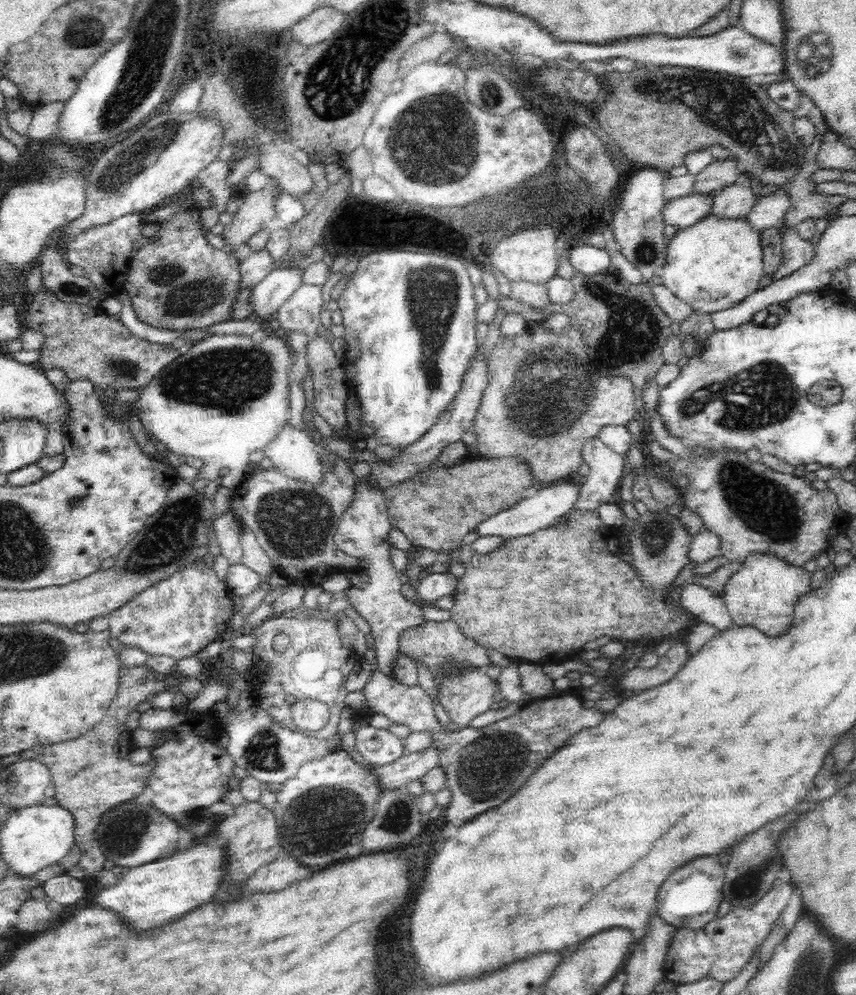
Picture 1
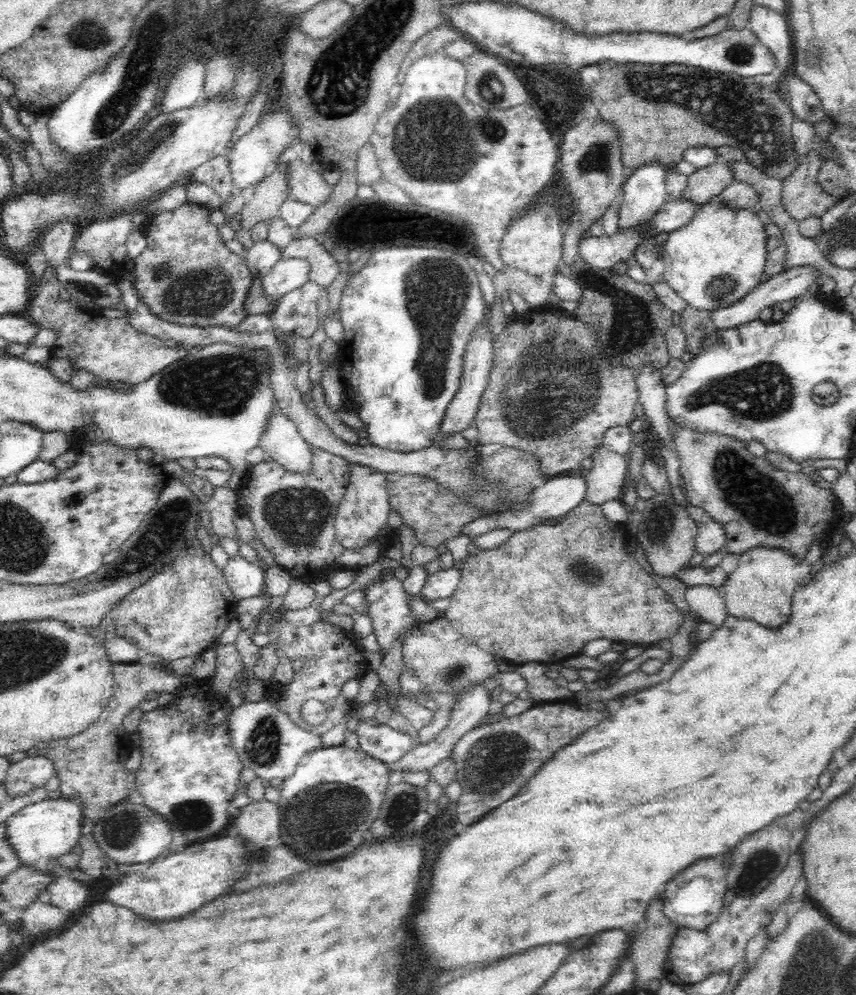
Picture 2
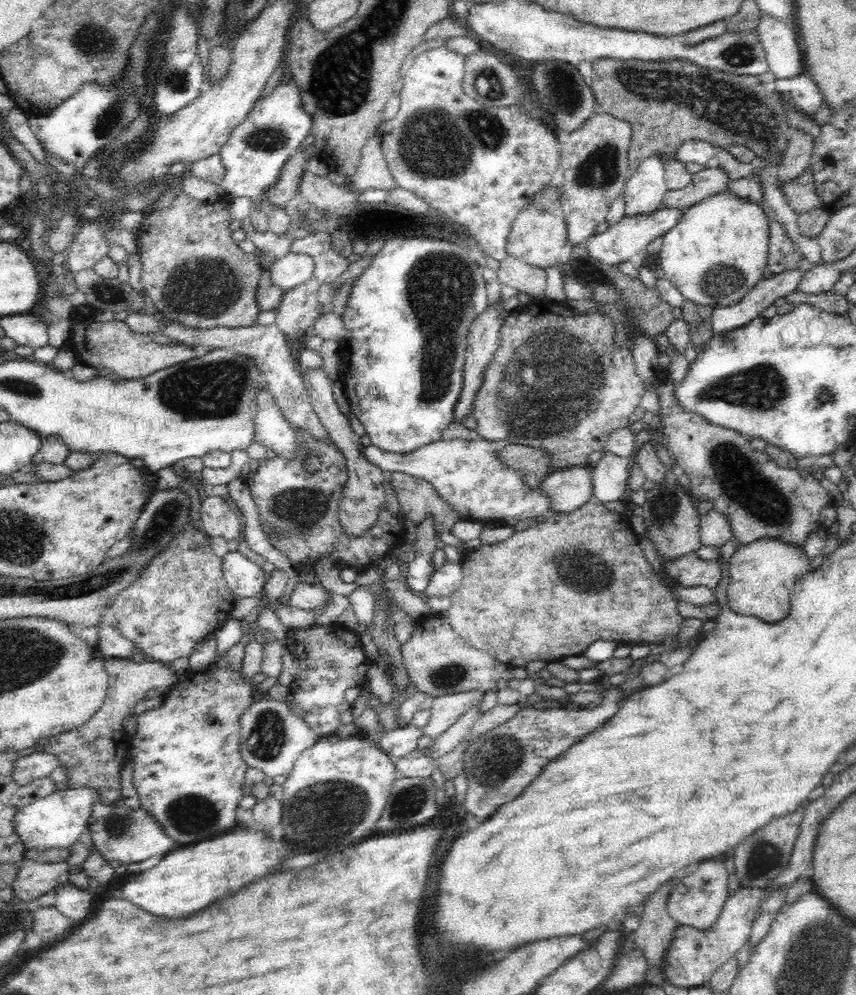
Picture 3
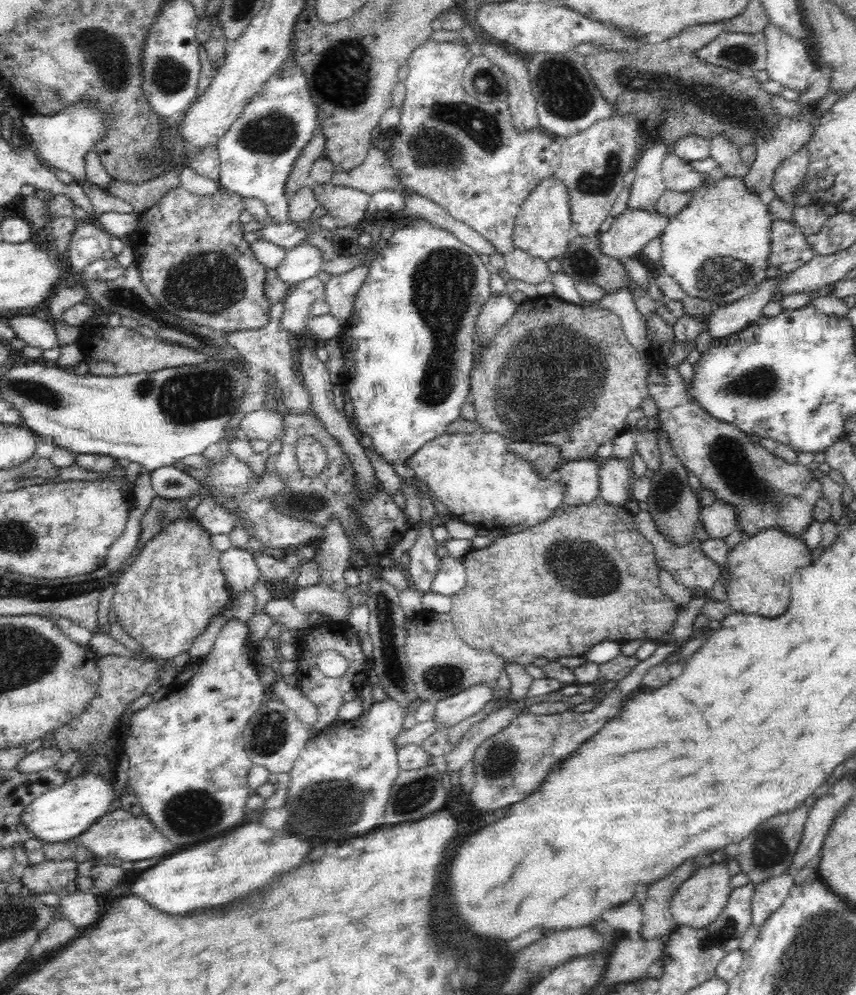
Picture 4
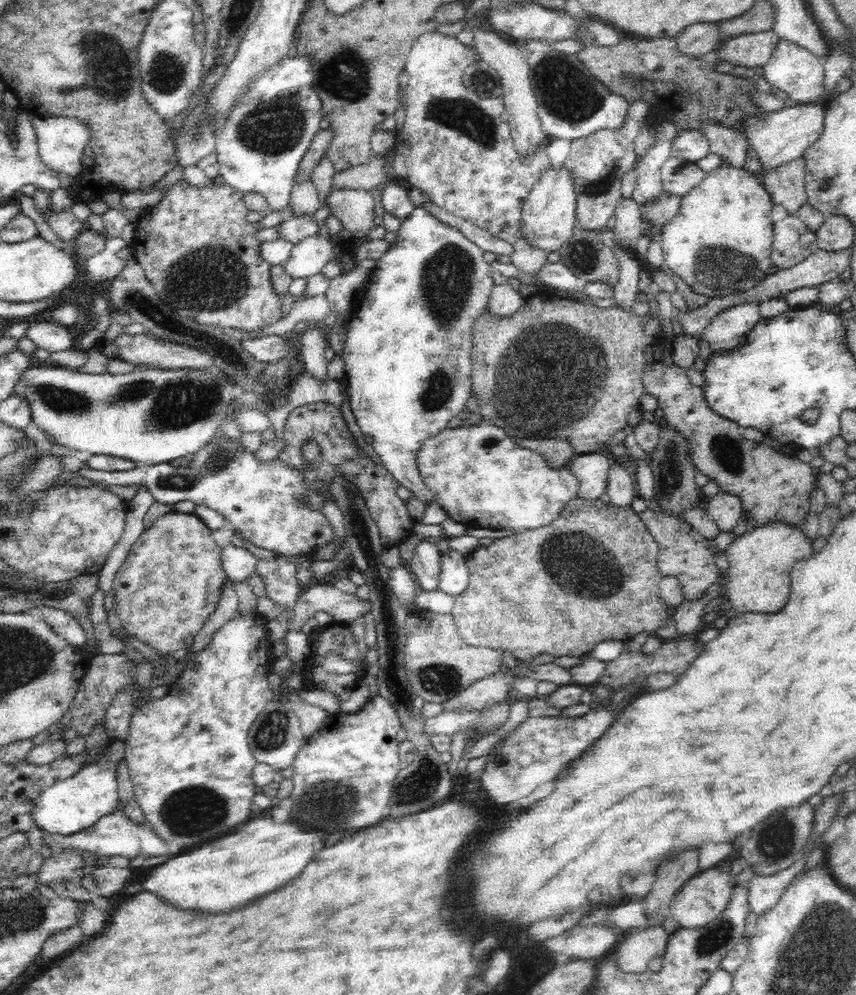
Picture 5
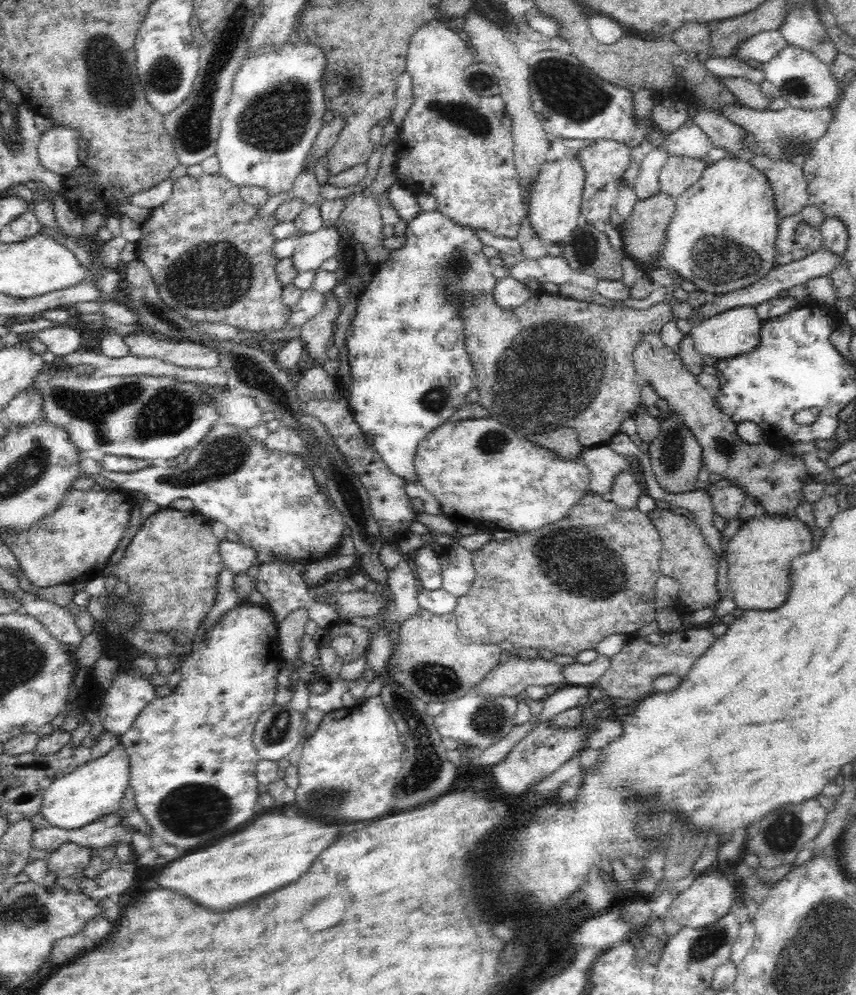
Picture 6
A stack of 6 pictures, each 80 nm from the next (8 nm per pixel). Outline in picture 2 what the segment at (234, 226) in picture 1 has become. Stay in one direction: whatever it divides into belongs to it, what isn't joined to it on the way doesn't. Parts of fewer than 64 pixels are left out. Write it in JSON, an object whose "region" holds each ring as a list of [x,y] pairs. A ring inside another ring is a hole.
{"region":[[[280,162],[280,166],[272,169],[270,174],[263,178],[252,198],[243,206],[238,219],[240,226],[250,231],[256,222],[269,221],[279,215],[279,208],[288,197],[285,166]]]}

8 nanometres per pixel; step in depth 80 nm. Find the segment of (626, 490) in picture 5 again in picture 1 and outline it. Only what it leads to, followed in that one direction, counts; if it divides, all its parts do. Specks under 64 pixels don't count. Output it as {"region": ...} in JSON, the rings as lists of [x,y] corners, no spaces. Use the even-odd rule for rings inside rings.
{"region":[[[597,436],[584,442],[581,453],[590,473],[584,478],[573,510],[597,511],[602,504],[617,499],[621,480],[626,475],[626,455],[614,452]]]}

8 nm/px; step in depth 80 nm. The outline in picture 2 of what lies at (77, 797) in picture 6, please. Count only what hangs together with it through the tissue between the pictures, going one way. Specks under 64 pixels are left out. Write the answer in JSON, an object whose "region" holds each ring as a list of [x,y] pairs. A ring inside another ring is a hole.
{"region":[[[71,798],[44,799],[24,806],[7,820],[7,837],[20,866],[44,866],[52,858],[70,852],[76,846],[81,833],[82,805]]]}

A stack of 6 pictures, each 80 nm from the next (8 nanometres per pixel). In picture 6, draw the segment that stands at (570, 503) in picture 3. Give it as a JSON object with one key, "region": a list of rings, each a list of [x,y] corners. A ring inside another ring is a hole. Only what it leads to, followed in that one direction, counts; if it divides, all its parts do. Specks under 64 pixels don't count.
{"region":[[[609,443],[583,448],[578,457],[592,475],[588,486],[588,494],[592,495],[603,495],[612,490],[616,474],[628,471],[632,464],[629,456],[612,451]]]}

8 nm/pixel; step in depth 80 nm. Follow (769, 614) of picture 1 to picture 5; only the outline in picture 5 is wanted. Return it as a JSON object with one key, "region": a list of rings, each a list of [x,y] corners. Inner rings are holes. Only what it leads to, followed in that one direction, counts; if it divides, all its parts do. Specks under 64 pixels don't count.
{"region":[[[768,522],[734,538],[727,546],[727,598],[736,613],[775,614],[789,601],[792,566],[812,556],[812,541],[797,526]]]}

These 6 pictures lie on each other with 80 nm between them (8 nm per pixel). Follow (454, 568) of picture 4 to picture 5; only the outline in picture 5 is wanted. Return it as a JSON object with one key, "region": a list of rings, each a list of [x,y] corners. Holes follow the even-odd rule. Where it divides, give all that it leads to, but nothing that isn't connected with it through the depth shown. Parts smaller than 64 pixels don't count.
{"region":[[[449,549],[441,556],[438,590],[457,597],[469,583],[467,557]]]}

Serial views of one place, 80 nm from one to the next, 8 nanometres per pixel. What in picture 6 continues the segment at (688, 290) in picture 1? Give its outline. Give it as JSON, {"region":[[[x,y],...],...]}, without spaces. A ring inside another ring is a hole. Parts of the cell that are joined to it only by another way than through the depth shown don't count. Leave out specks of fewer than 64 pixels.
{"region":[[[727,156],[723,159],[706,167],[702,174],[702,178],[684,190],[676,199],[676,212],[674,212],[672,220],[666,229],[665,239],[663,240],[663,257],[666,260],[667,266],[676,271],[678,275],[685,281],[690,281],[695,284],[697,290],[702,292],[709,292],[711,294],[726,294],[732,290],[750,286],[751,284],[760,281],[770,270],[774,268],[775,262],[775,244],[778,234],[779,223],[776,220],[777,208],[775,207],[775,200],[772,187],[769,180],[756,167],[752,166],[748,161],[732,156]]]}

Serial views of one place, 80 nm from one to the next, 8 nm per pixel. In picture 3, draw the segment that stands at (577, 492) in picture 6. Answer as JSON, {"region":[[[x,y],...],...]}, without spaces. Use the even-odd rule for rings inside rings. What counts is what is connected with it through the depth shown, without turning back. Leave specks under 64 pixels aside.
{"region":[[[442,438],[422,446],[406,454],[386,452],[377,446],[369,445],[363,448],[363,455],[366,460],[381,468],[386,474],[396,471],[405,473],[415,478],[422,478],[430,482],[434,489],[443,498],[446,504],[456,510],[461,516],[468,521],[482,521],[484,526],[514,526],[521,520],[528,518],[545,517],[550,510],[550,497],[539,487],[528,489],[524,483],[524,475],[520,475],[517,470],[512,470],[503,464],[497,457],[499,450],[502,448],[502,442],[496,440],[484,440],[476,438],[472,440],[444,440]]]}

